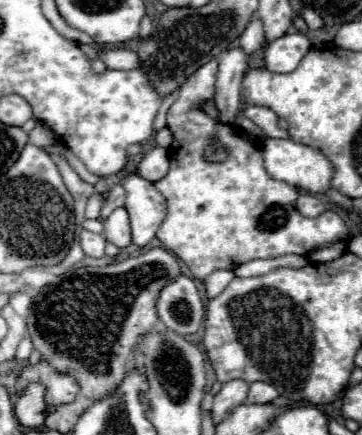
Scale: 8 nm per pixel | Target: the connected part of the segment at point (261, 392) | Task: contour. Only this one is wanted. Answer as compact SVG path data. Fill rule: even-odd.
M254 382L248 390L248 400L250 404L266 404L266 402L272 402L278 398L278 392L276 388L272 388L272 384L266 384L266 382Z

